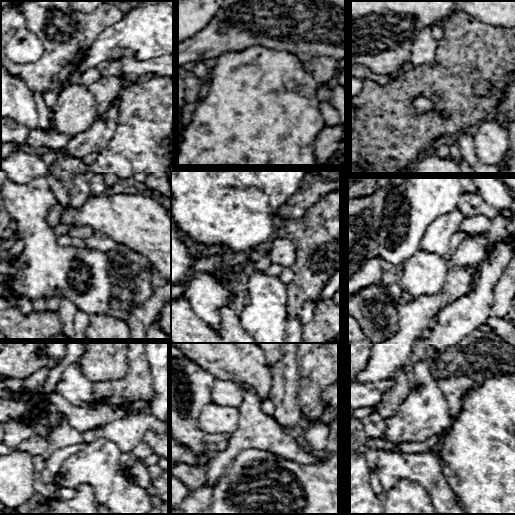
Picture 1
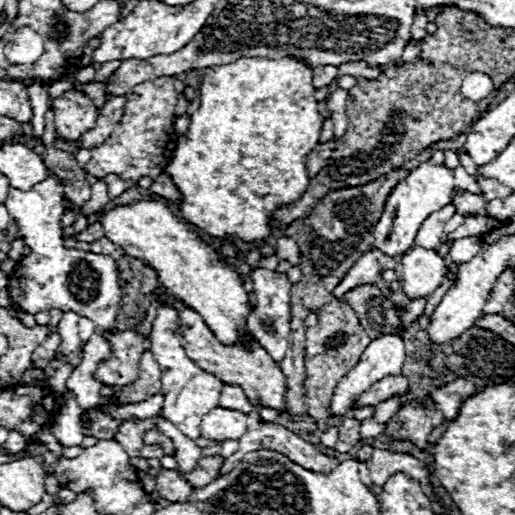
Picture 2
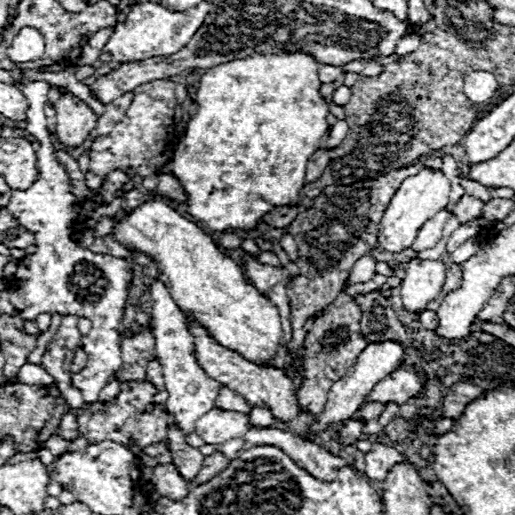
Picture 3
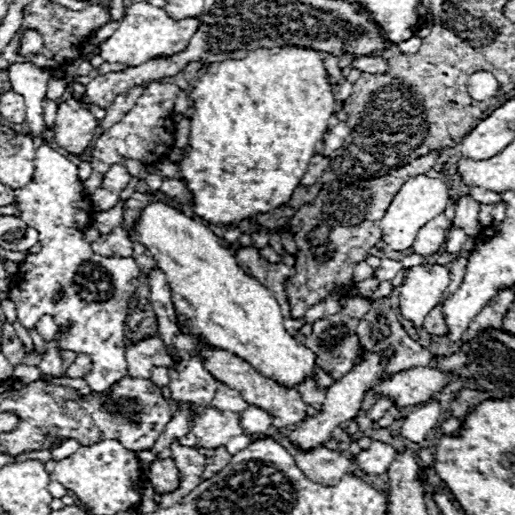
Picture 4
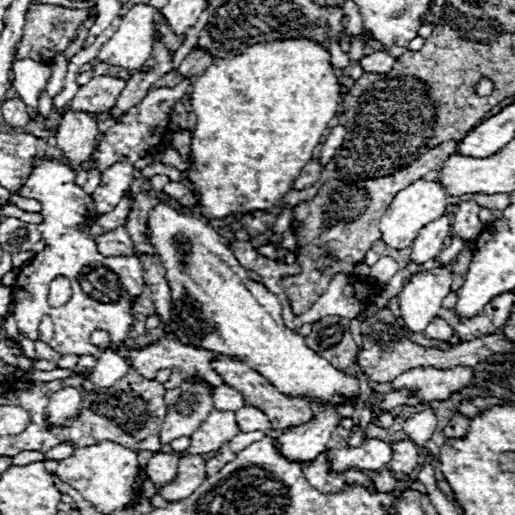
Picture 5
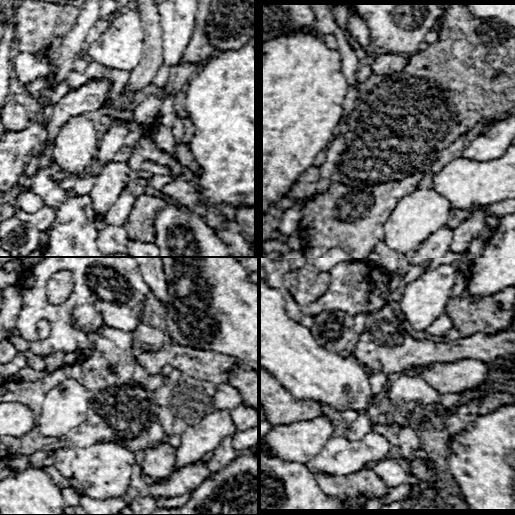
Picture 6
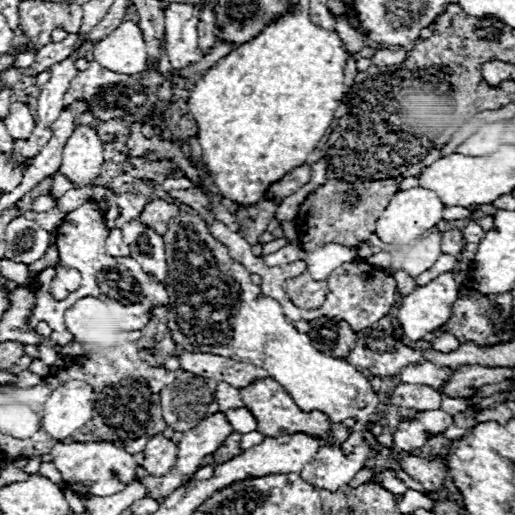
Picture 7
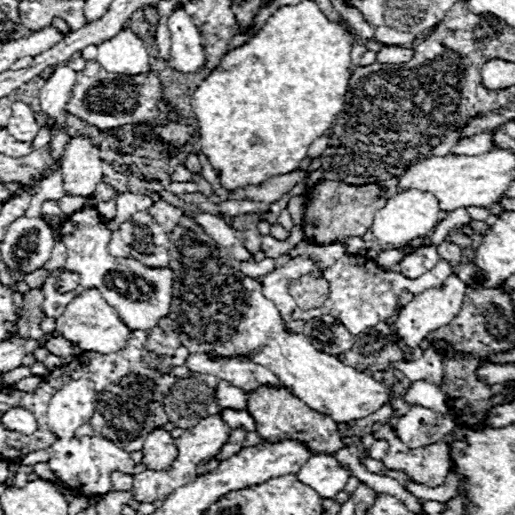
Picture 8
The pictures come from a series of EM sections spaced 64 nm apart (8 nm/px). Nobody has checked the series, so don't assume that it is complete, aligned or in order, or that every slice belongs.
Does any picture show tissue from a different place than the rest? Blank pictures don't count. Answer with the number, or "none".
none

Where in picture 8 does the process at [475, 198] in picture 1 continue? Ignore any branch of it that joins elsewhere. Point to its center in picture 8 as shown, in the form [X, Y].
[448, 251]

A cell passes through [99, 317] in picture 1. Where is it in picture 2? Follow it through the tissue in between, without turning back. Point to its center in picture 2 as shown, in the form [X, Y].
[126, 347]

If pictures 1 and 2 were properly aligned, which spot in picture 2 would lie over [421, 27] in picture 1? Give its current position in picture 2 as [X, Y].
[413, 26]

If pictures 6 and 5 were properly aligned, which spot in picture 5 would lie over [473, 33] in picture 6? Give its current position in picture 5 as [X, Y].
[468, 28]

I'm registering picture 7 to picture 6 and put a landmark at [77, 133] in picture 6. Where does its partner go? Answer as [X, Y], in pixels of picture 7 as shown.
[81, 135]

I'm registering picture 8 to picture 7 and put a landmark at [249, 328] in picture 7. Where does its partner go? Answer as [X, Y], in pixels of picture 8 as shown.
[249, 328]

